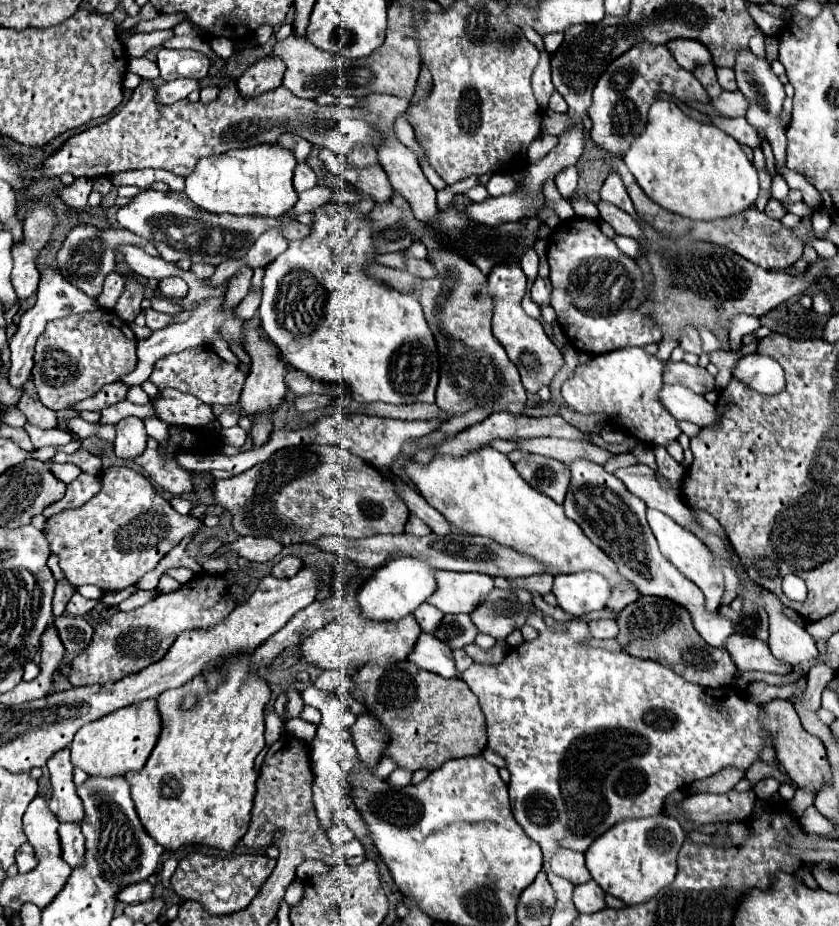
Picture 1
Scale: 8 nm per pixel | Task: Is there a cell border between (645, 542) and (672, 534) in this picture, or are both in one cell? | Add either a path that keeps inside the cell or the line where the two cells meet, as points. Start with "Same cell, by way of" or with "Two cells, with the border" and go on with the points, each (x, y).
Two cells, with the border (648, 508), (646, 510), (646, 518), (661, 553), (669, 563), (672, 563), (687, 579), (690, 579), (699, 587), (703, 592), (706, 607)

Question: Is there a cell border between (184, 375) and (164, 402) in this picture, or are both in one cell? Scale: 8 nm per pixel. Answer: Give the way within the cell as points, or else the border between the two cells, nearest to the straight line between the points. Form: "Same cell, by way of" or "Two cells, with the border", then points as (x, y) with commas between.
Two cells, with the border (160, 390), (171, 388), (172, 390), (177, 390), (183, 393), (194, 395), (197, 399), (200, 399), (200, 402), (212, 405)

